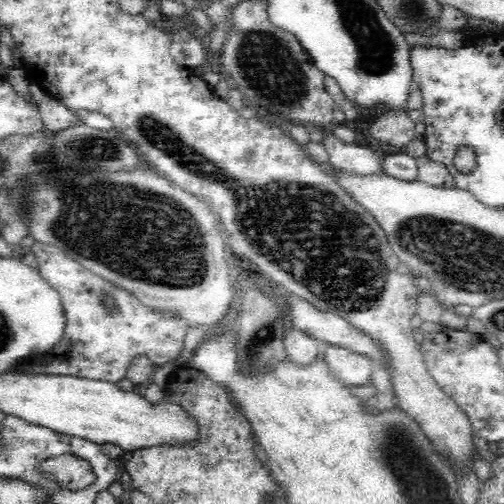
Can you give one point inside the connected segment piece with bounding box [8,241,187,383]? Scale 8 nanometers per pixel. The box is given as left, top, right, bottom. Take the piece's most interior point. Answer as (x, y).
(105, 330)

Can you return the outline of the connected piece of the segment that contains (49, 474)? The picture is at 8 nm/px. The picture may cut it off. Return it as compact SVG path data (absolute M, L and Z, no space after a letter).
M77 454L48 456L39 462L34 471L41 480L70 492L86 490L98 480L90 461Z

